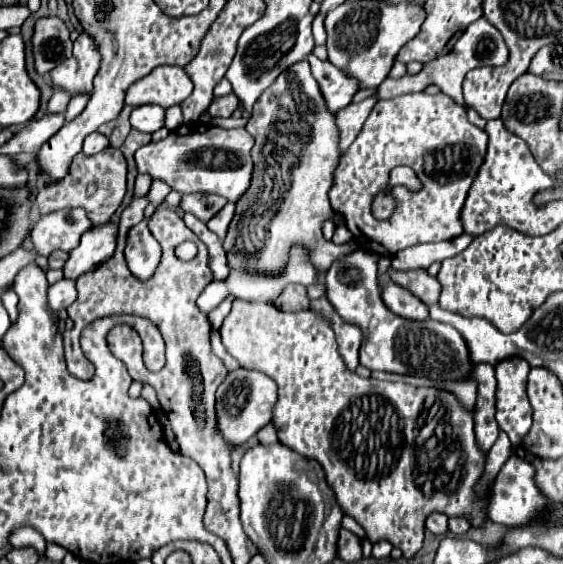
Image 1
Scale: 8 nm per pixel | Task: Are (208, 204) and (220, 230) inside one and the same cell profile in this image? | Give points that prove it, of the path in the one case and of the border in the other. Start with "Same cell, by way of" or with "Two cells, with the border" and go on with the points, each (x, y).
Two cells, with the border (206, 223), (210, 221), (210, 219), (214, 217), (214, 215), (218, 213), (218, 211), (222, 209), (222, 207), (227, 202)

